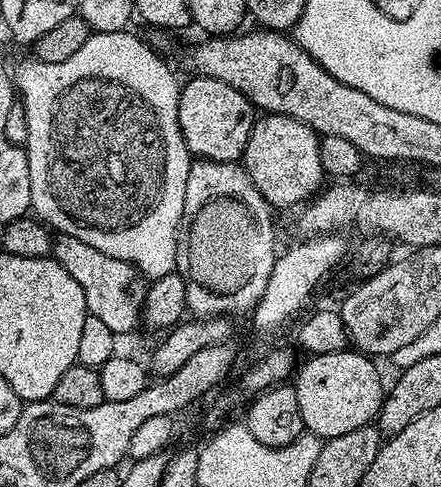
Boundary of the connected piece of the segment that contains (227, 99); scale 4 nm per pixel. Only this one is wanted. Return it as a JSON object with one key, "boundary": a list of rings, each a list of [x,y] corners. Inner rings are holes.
{"boundary":[[[193,75],[192,80],[184,80],[178,98],[178,126],[182,130],[182,138],[193,157],[226,162],[239,161],[246,150],[246,142],[250,138],[250,130],[258,119],[257,109],[234,86],[226,86],[226,82],[218,82],[213,76]]]}

